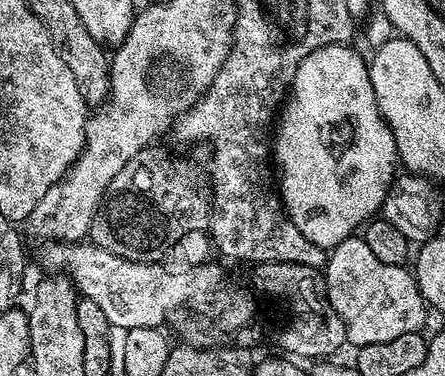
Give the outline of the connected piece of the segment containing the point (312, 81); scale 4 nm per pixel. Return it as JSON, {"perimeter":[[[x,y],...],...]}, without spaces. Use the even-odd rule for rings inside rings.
{"perimeter":[[[348,44],[323,46],[310,52],[310,56],[306,56],[306,60],[302,60],[302,64],[298,64],[296,75],[292,78],[290,93],[283,103],[282,113],[278,118],[280,127],[277,130],[275,127],[274,130],[274,162],[278,167],[278,193],[282,199],[282,205],[288,218],[294,224],[294,228],[298,228],[298,232],[302,232],[302,236],[306,236],[308,240],[318,244],[326,252],[331,251],[332,247],[342,244],[342,240],[353,237],[369,219],[381,213],[388,190],[392,187],[392,179],[398,170],[396,141],[388,126],[388,121],[380,114],[378,100],[374,96],[374,88],[370,84],[368,62],[365,55],[363,58],[358,51],[351,50],[352,48]]]}

